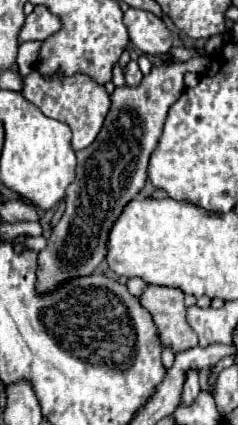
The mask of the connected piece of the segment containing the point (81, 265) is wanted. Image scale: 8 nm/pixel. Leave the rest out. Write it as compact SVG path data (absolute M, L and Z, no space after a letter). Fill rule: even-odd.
M192 58L188 62L174 62L174 64L162 64L152 68L148 76L144 76L142 84L132 88L116 88L112 94L112 106L106 116L106 122L94 140L92 146L76 152L78 156L78 168L76 168L76 180L66 190L66 210L60 218L60 222L54 226L52 236L48 238L48 244L42 252L38 252L38 270L36 270L36 292L48 294L60 288L60 284L66 284L68 280L74 280L76 276L90 276L94 268L104 260L106 256L106 240L108 232L114 224L114 220L120 216L126 202L138 196L138 192L144 188L144 182L148 178L148 160L150 154L156 150L156 144L162 136L162 128L168 116L170 106L182 96L186 90L184 86L184 74L196 72L202 74L208 68L208 58Z

